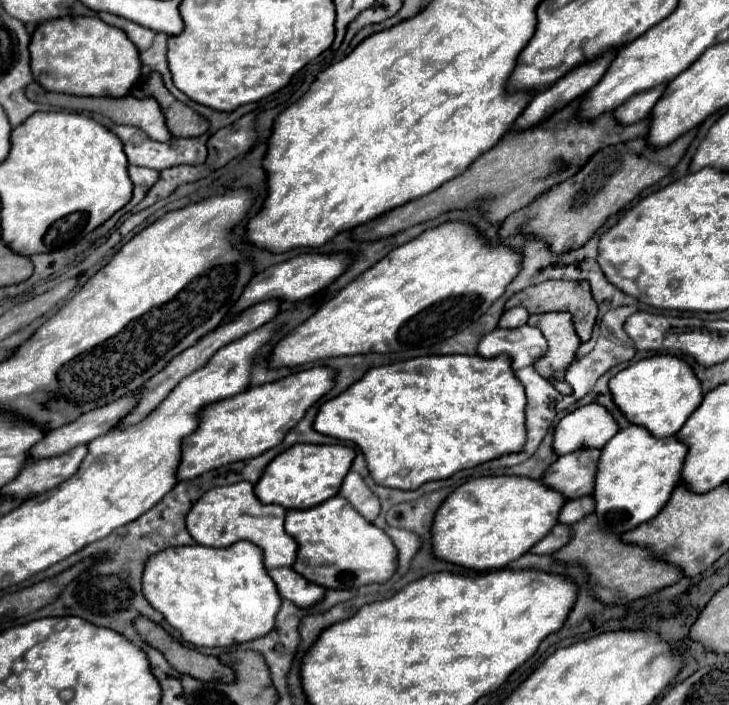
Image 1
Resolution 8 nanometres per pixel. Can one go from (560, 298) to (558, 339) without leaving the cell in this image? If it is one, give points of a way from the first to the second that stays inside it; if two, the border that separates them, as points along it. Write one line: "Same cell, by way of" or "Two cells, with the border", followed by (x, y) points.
Two cells, with the border (530, 314), (541, 314), (548, 312), (570, 313), (573, 320), (575, 331), (577, 332), (577, 335), (579, 336), (579, 339), (581, 339), (582, 342)

